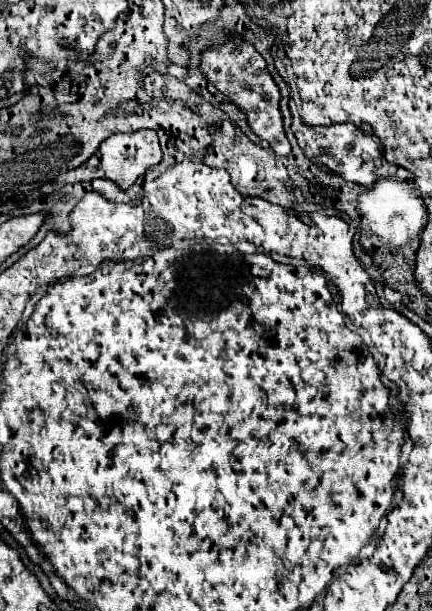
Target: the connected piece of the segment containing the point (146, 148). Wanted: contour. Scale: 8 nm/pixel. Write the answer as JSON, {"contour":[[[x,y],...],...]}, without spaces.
{"contour":[[[141,129],[141,131],[135,131],[135,133],[115,133],[99,145],[99,149],[89,157],[87,163],[59,175],[55,179],[55,183],[49,183],[47,191],[53,191],[55,187],[63,187],[67,183],[89,181],[89,179],[95,179],[95,177],[107,177],[107,179],[115,181],[121,189],[129,189],[147,169],[157,167],[161,163],[161,157],[163,157],[163,153],[161,153],[161,147],[159,147],[157,133],[153,129]]]}

